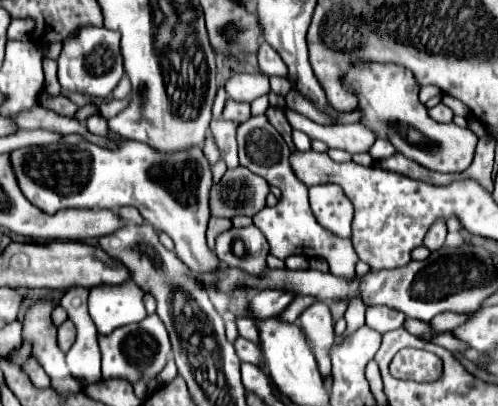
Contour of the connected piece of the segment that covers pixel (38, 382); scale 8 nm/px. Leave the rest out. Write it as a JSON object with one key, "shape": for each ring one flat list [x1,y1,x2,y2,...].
{"shape":[[27,357,27,361,23,363,23,369,25,369,25,373,29,375,29,379,31,379,31,383,35,387,39,387,39,389,47,389,49,387,49,377,45,375,45,371,37,365,37,361,33,357]]}

